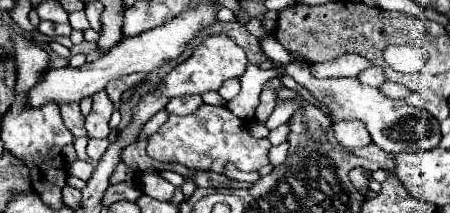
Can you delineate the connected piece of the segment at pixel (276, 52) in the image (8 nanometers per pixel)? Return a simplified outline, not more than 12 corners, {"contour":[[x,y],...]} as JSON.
{"contour":[[273,35],[261,41],[261,47],[271,59],[281,65],[291,63],[287,49]]}

